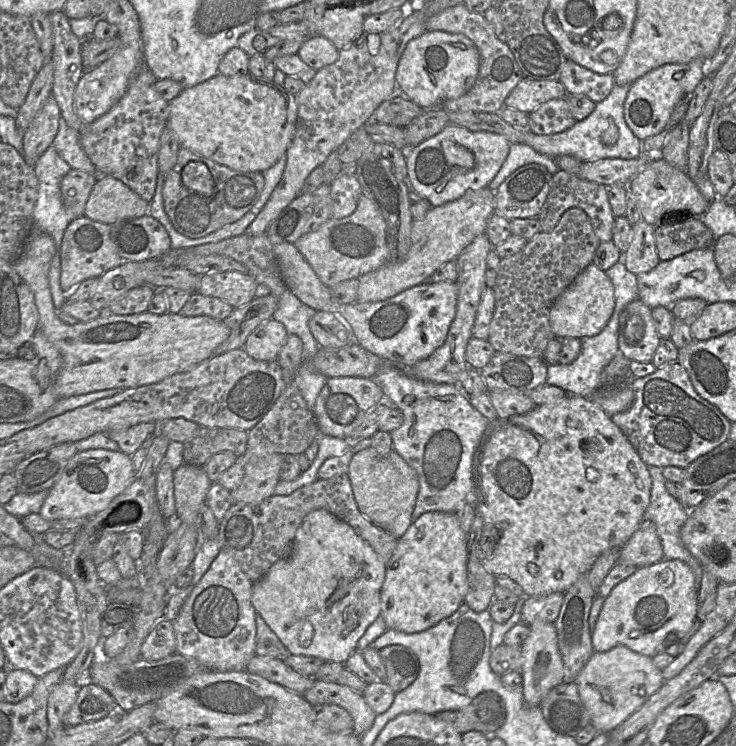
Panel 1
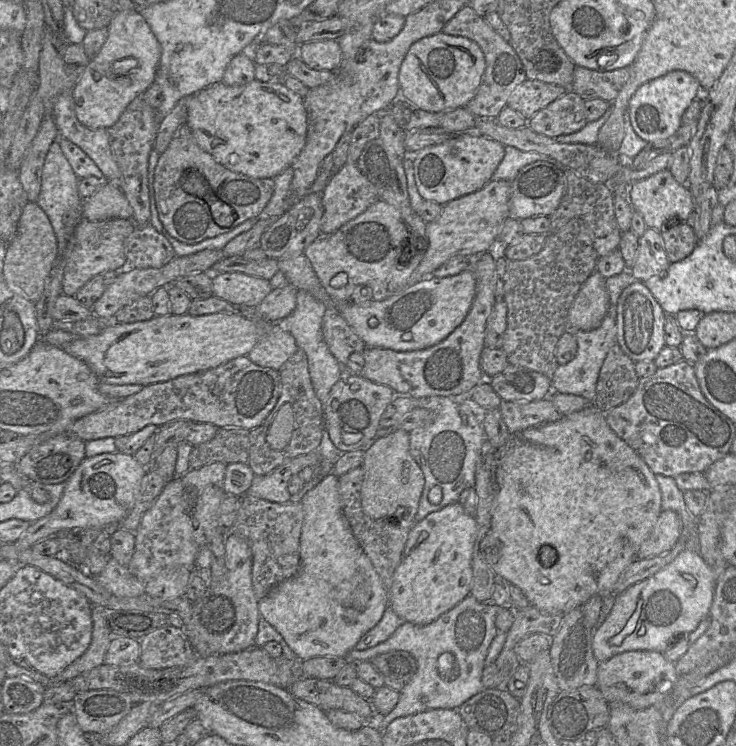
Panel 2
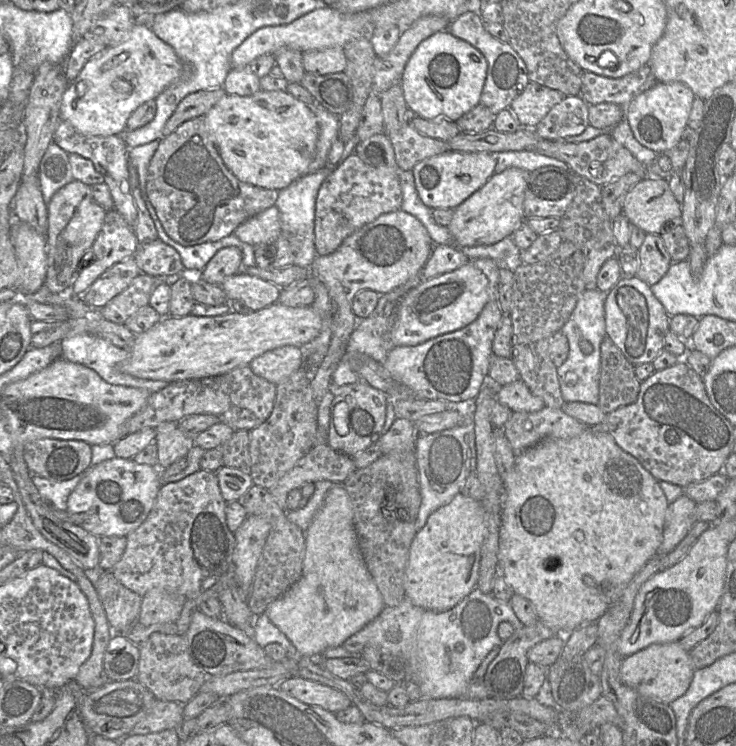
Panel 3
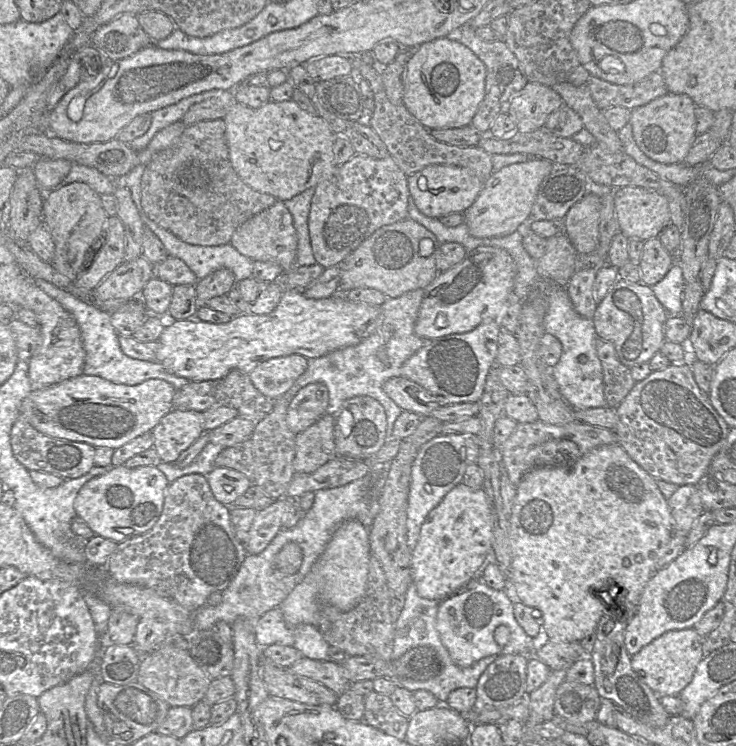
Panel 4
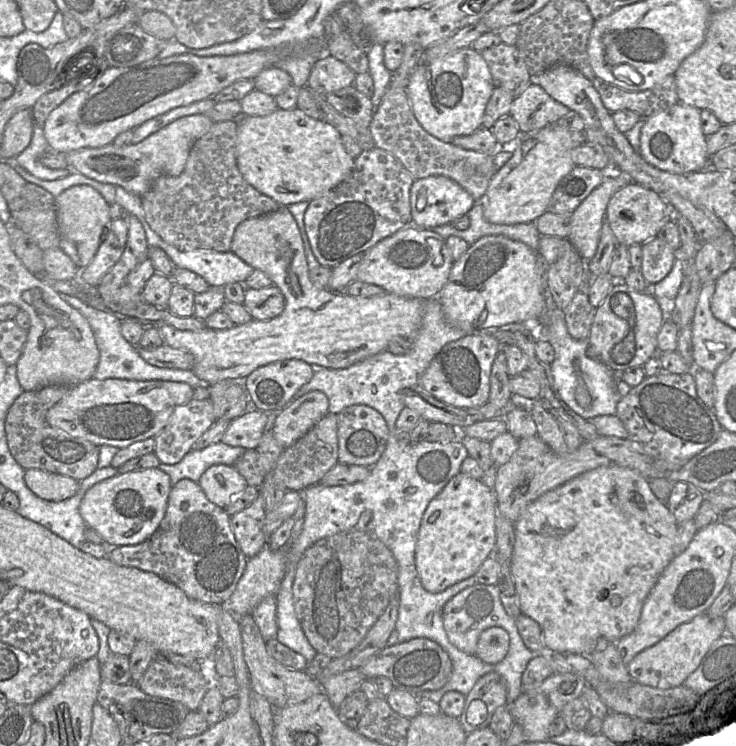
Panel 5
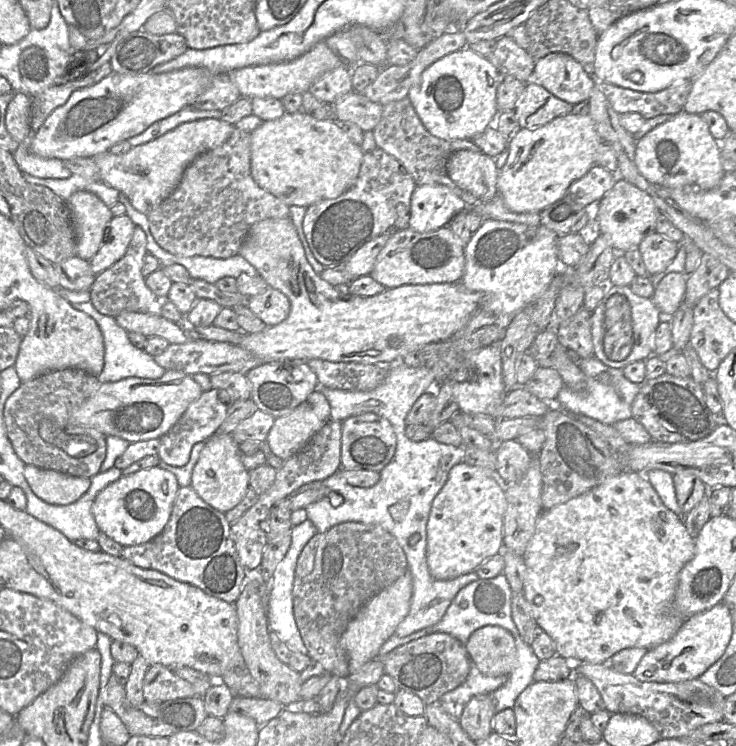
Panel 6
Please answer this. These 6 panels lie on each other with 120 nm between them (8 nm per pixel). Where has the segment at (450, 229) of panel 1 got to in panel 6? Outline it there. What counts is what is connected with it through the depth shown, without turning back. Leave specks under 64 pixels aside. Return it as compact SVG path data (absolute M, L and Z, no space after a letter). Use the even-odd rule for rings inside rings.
M566 114L553 119L548 124L537 128L520 128L508 141L509 156L500 169L497 190L502 195L506 207L515 213L540 213L549 205L567 195L569 186L583 177L594 165L595 154L602 143L594 121L589 114Z

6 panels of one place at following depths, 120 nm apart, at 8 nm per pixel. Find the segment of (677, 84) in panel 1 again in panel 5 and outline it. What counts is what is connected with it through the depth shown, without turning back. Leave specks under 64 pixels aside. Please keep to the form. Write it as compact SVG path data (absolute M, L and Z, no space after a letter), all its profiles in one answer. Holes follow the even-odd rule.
M681 102L646 118L640 134L641 157L667 172L684 174L706 170L710 165L706 136L702 130L700 109Z

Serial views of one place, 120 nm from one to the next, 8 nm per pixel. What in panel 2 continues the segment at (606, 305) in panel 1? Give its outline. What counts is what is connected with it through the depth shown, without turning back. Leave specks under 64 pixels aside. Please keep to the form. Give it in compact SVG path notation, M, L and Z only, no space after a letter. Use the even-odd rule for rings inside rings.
M594 271L582 284L567 316L568 331L591 331L598 328L609 309L606 279Z

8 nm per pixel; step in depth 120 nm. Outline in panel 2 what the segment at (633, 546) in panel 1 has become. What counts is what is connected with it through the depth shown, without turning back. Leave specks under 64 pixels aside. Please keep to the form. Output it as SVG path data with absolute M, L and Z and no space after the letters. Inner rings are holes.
M672 510L662 511L648 538L641 544L637 558L663 555L676 545L683 535L683 524L679 515Z

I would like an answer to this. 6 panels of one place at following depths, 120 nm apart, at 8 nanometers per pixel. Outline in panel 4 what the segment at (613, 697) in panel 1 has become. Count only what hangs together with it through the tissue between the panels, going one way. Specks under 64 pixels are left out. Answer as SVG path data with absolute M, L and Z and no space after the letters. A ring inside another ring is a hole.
M693 627L670 630L631 656L631 667L635 672L645 672L644 683L659 696L679 695L691 682L697 665L705 657L704 640L705 637L698 634Z

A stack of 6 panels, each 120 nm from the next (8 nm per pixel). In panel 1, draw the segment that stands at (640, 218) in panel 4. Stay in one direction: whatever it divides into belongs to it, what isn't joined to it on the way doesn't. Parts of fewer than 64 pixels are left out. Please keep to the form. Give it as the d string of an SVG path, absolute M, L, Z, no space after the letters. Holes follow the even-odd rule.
M662 157L652 160L631 180L630 193L635 198L643 220L653 226L659 225L664 215L669 217L684 212L684 215L689 213L692 217L701 217L710 204L686 170L674 167Z

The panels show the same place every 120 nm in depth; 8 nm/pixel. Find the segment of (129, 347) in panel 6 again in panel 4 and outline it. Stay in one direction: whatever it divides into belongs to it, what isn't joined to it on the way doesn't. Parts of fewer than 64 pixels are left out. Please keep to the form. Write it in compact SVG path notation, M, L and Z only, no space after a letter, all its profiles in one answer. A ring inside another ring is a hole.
M35 278L34 282L48 296L59 302L76 320L86 353L83 368L84 375L99 376L115 384L131 386L141 384L149 379L161 379L170 383L176 390L190 382L186 378L170 373L159 362L138 360L125 355L120 348L119 335L111 324L111 314L108 312L102 311L88 302L74 297L71 293L43 279Z

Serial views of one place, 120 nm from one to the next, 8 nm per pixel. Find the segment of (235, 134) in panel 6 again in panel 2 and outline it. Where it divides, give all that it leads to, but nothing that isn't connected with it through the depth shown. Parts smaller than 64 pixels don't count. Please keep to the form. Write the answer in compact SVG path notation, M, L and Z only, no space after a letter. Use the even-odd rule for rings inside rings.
M184 124L177 129L167 149L159 155L154 172L153 189L158 217L165 230L179 242L197 244L205 239L228 233L248 219L257 218L272 198L275 184L273 179L251 178L220 165L199 147L191 129ZM187 169L194 169L202 175L210 191L210 203L182 189L181 176Z

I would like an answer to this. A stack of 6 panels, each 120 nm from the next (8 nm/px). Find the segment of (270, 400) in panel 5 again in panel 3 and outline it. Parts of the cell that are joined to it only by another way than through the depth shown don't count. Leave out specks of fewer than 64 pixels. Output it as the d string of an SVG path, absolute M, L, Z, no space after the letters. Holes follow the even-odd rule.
M287 345L265 352L249 366L255 375L277 386L303 367L303 355L300 348Z

